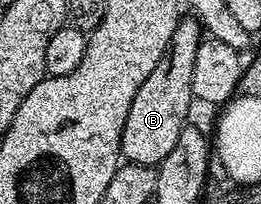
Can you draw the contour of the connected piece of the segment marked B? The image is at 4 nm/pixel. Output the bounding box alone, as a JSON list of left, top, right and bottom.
[122,16,204,167]

